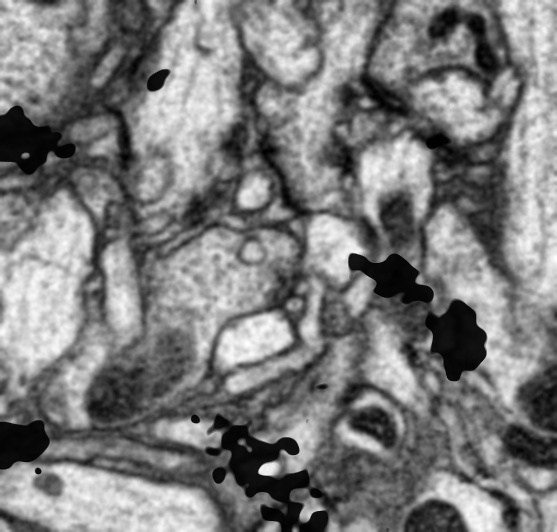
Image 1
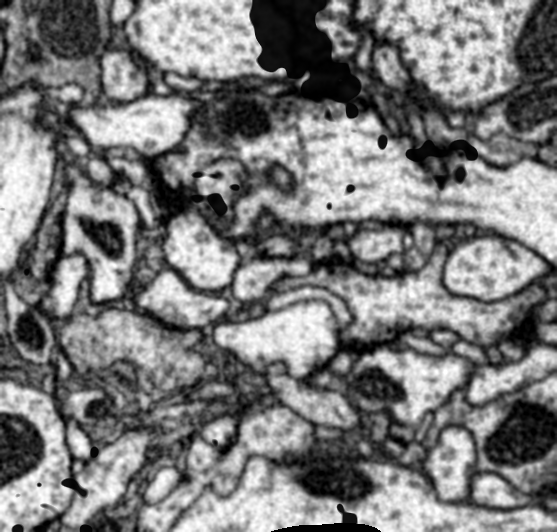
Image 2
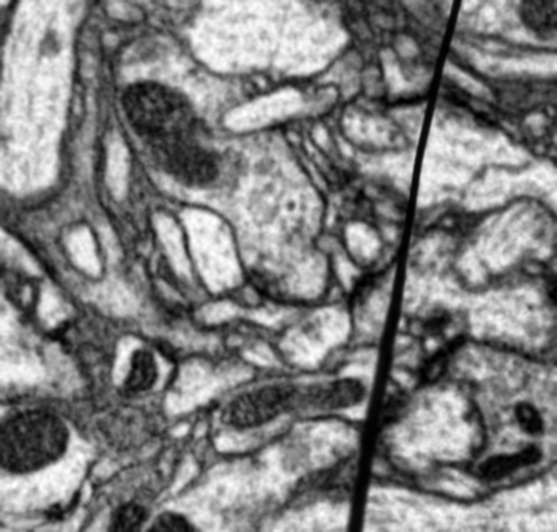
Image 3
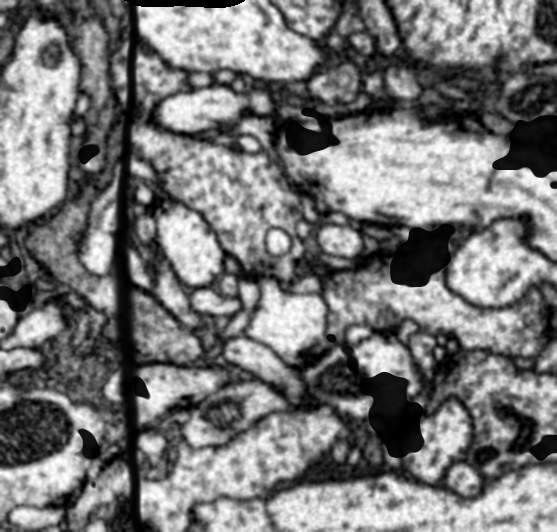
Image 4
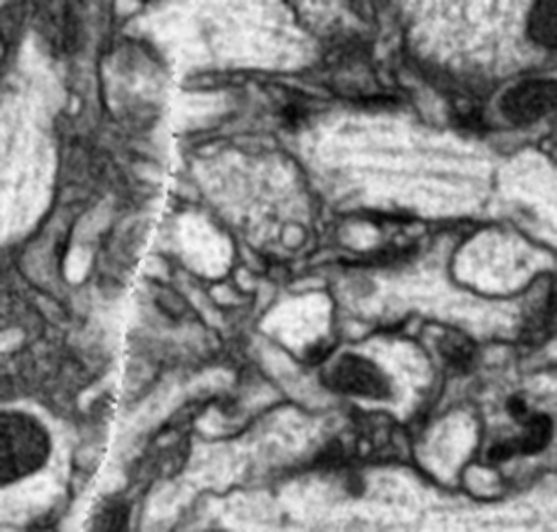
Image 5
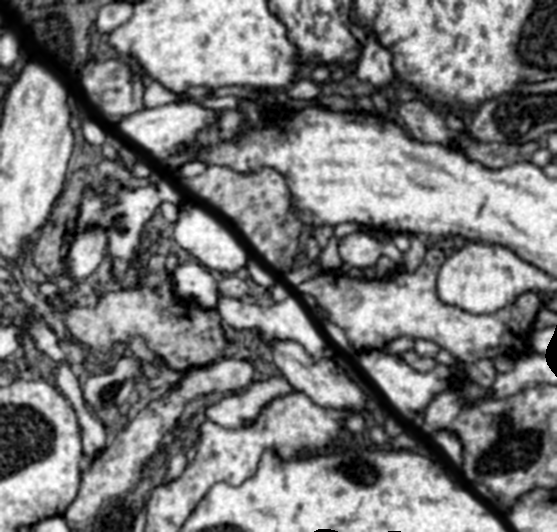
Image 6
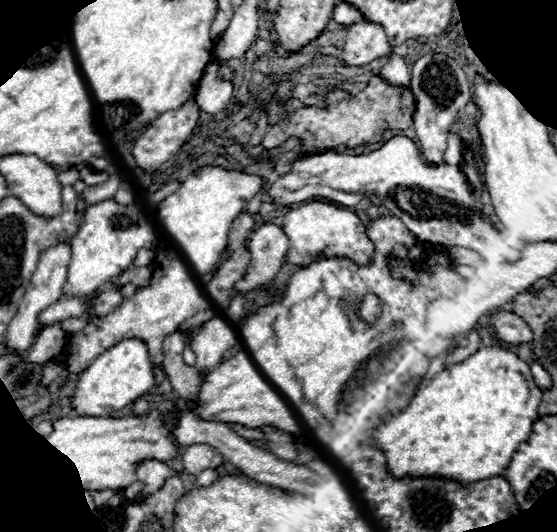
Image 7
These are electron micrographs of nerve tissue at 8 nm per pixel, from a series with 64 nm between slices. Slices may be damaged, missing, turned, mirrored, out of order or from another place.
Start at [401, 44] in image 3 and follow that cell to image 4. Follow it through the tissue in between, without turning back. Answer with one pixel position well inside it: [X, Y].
[400, 83]

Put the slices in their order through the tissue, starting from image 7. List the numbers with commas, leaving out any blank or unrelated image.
7, 2, 6, 5, 4, 1, 3

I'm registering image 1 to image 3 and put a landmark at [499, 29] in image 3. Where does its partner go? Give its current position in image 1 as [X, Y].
[59, 25]

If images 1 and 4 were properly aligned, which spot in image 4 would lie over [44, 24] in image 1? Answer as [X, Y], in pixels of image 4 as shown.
[514, 15]

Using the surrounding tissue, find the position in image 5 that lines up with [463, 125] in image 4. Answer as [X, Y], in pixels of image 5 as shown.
[465, 121]

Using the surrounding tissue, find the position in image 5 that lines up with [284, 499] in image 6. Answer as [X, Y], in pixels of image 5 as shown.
[271, 507]

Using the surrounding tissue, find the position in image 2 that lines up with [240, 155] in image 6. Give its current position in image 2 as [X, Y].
[251, 145]

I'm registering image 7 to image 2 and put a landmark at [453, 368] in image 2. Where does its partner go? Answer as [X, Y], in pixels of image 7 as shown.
[90, 275]

